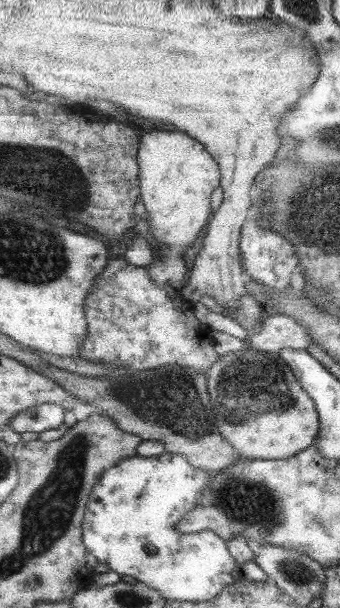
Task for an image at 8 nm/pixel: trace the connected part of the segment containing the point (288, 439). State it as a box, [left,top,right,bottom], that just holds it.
[208,348,321,460]

